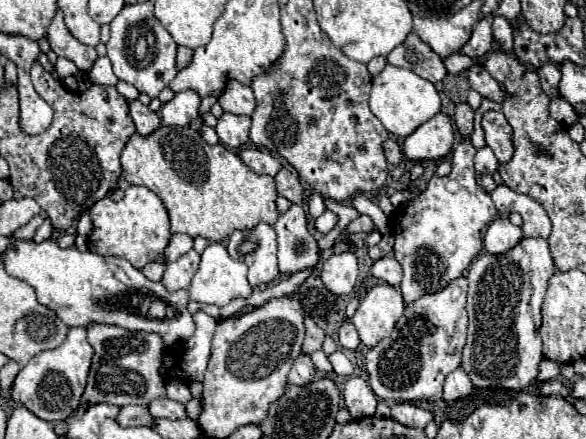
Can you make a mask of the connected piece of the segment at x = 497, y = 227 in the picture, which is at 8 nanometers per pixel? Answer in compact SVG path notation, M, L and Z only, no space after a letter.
M506 216L492 220L484 234L484 248L490 254L504 254L514 248L522 238L522 228L514 226Z

